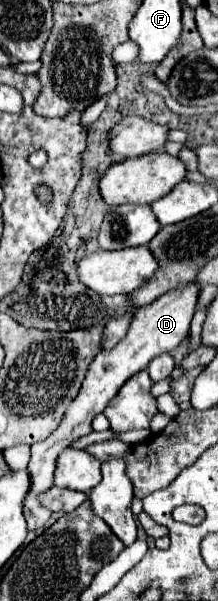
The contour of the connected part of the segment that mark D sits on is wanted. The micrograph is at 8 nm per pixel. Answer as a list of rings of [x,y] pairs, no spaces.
[[[188,283],[186,287],[168,291],[166,295],[158,297],[154,303],[142,307],[142,311],[138,311],[138,315],[134,315],[130,329],[124,335],[122,343],[118,343],[118,347],[114,347],[110,351],[100,351],[92,359],[86,379],[82,383],[82,389],[80,389],[78,397],[66,409],[58,429],[46,441],[32,445],[32,459],[28,465],[30,491],[24,499],[24,517],[26,517],[28,529],[40,529],[50,519],[50,509],[40,505],[38,497],[54,485],[54,469],[56,469],[58,455],[64,449],[68,449],[76,439],[80,439],[92,431],[92,419],[106,409],[110,399],[118,393],[122,383],[126,383],[126,379],[130,379],[130,375],[146,369],[154,357],[158,357],[162,353],[170,353],[176,345],[180,345],[188,337],[190,321],[196,311],[198,293],[200,293],[200,287],[196,283]]]

